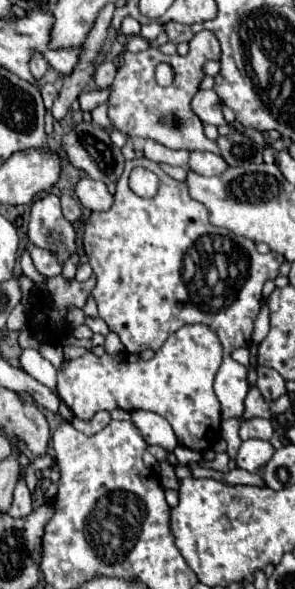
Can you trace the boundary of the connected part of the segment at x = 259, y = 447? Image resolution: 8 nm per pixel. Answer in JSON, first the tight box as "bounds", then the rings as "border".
{"bounds":[237,439,273,473],"border":[[[251,439],[251,441],[243,441],[241,443],[241,449],[237,453],[237,467],[239,469],[245,469],[249,473],[257,473],[257,469],[263,465],[263,461],[269,461],[271,455],[273,455],[273,447],[271,443],[267,441],[257,441],[257,439]]]}

